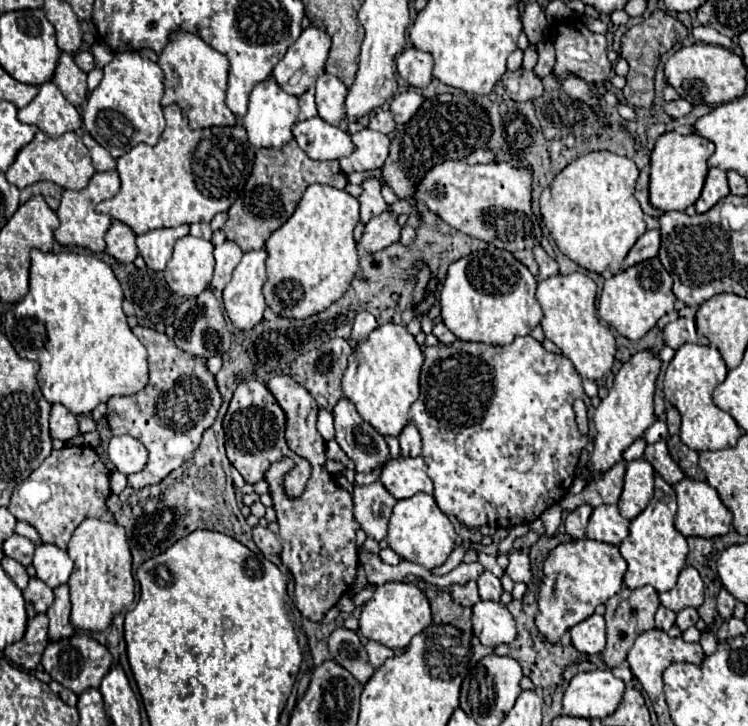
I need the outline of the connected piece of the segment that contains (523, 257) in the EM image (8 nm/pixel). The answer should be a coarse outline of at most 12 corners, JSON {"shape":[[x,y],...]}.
{"shape":[[532,250],[514,252],[514,256],[538,276],[538,264]]}

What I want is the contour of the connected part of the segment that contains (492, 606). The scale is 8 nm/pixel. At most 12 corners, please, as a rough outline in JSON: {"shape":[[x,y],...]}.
{"shape":[[480,600],[472,624],[492,648],[510,644],[516,622],[502,602]]}

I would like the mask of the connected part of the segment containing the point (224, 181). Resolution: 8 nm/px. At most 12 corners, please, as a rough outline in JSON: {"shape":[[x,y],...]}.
{"shape":[[242,124],[192,130],[118,158],[96,206],[134,234],[210,222],[252,174]]}

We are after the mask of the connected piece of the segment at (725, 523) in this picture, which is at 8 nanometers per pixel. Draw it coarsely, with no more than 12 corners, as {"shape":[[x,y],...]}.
{"shape":[[684,478],[676,530],[714,538],[732,516],[708,482]]}

